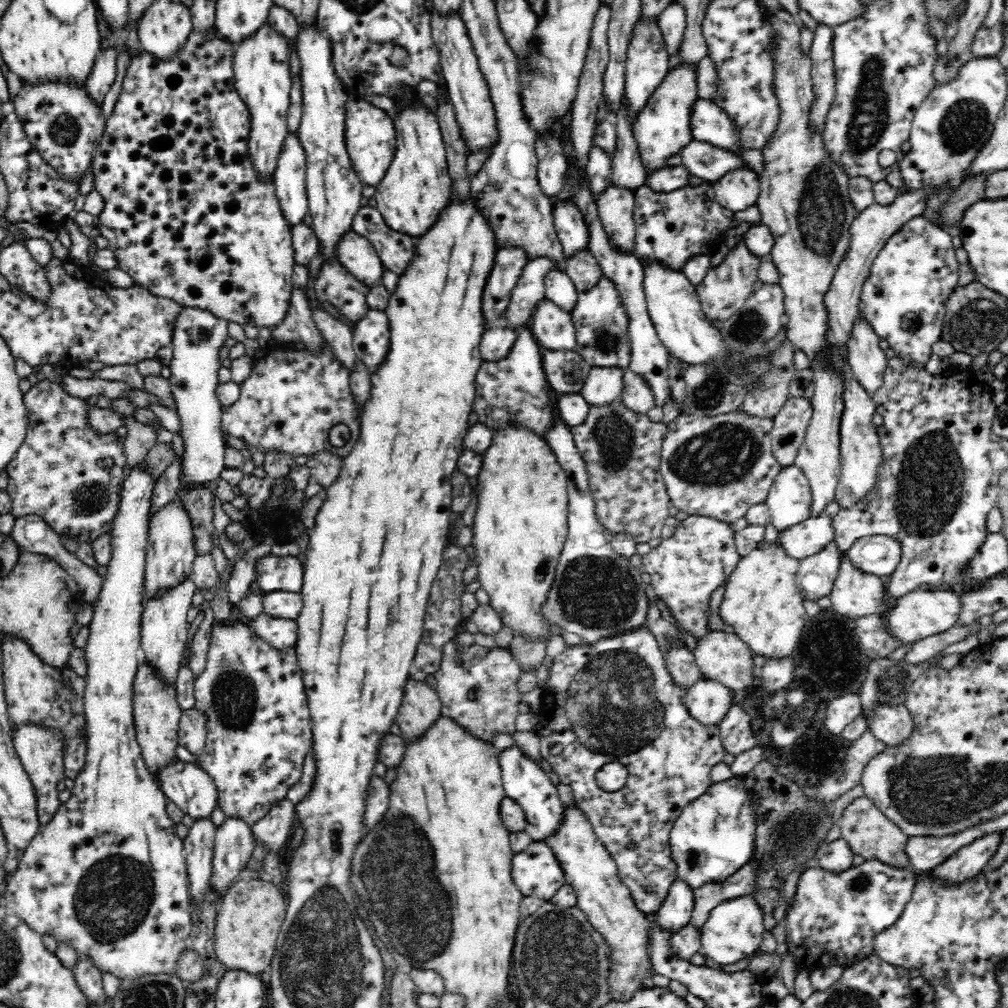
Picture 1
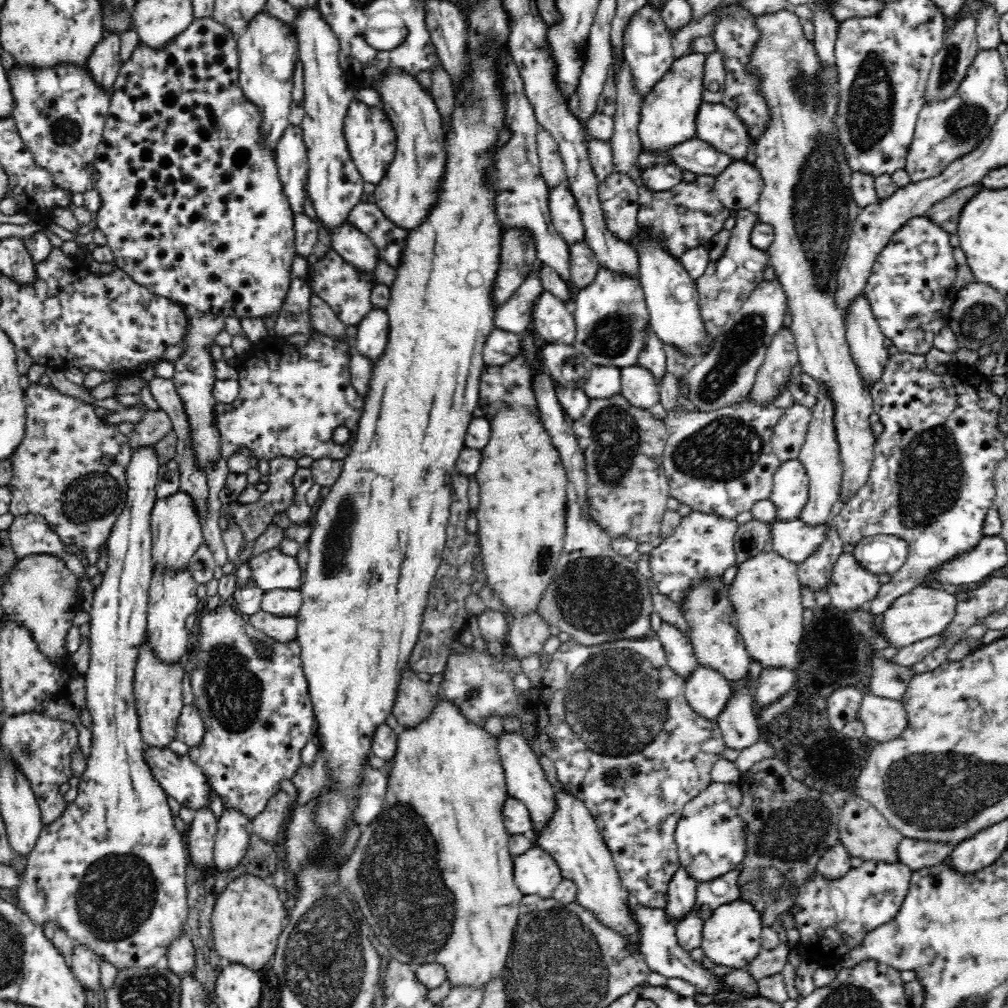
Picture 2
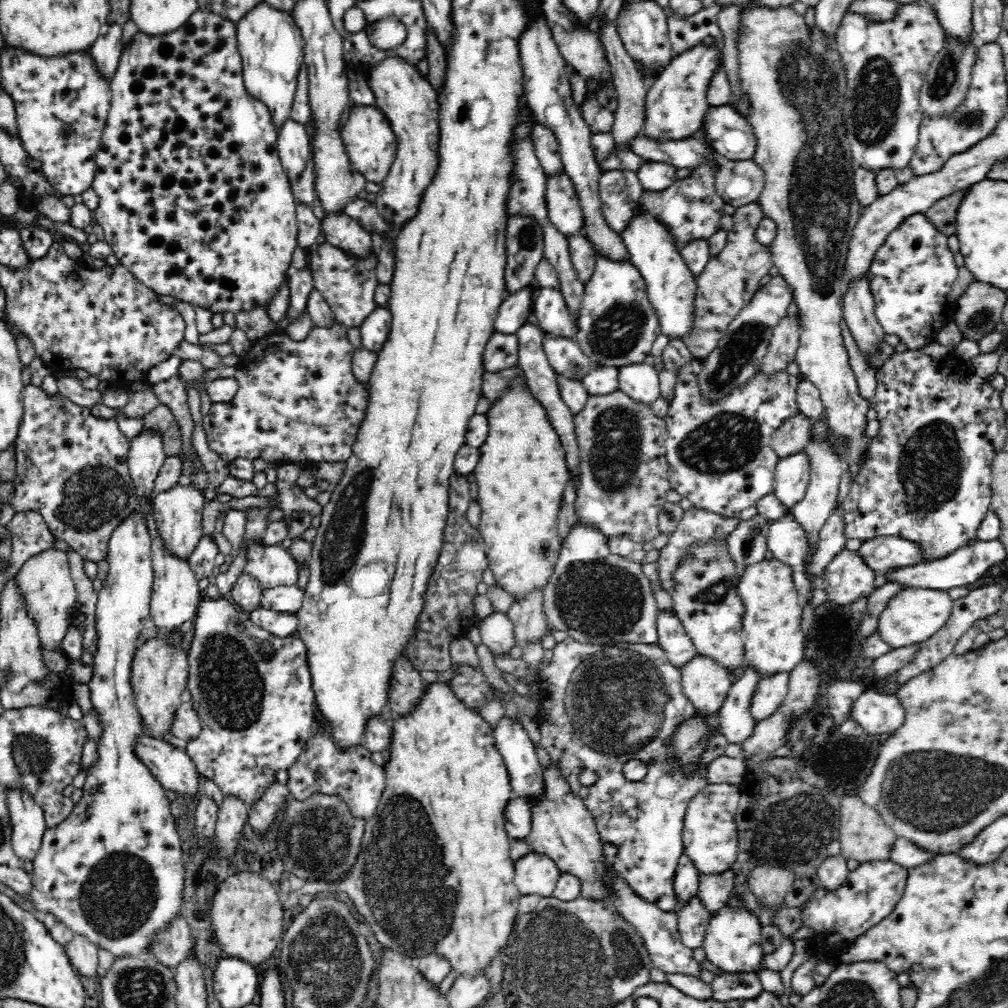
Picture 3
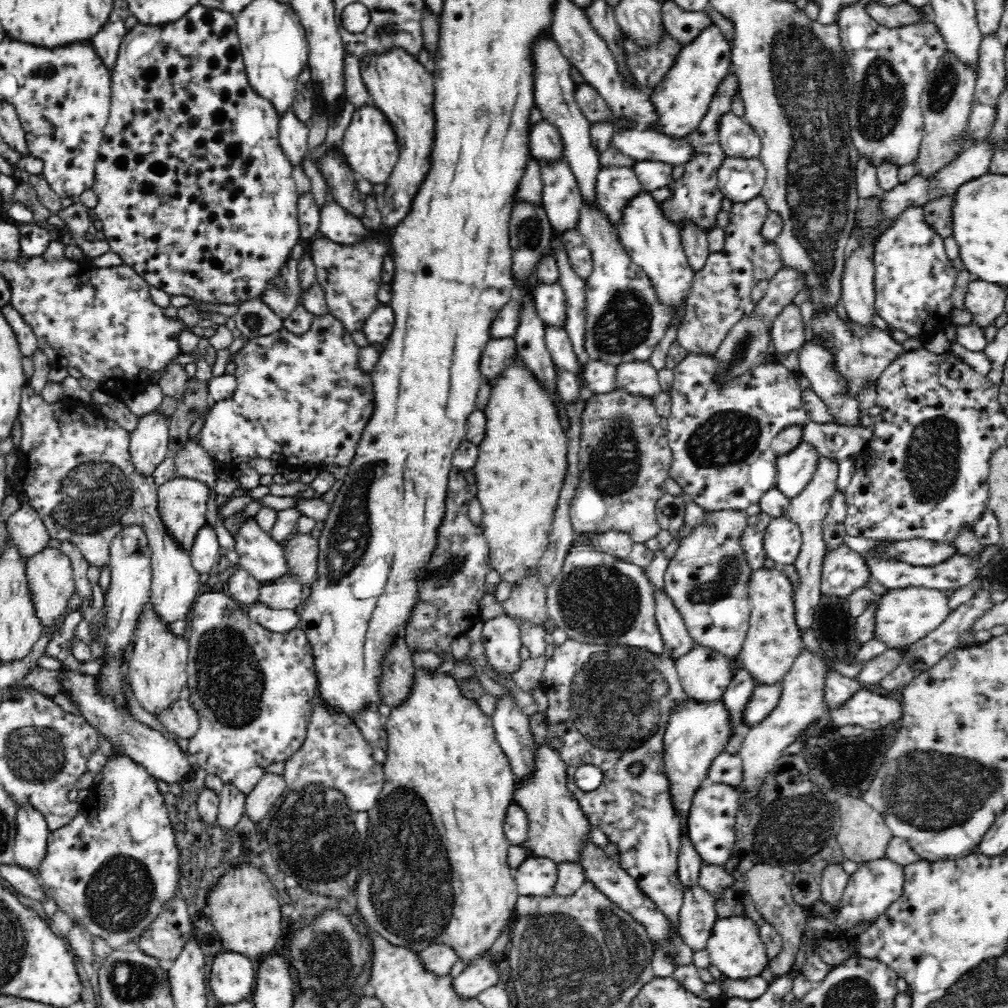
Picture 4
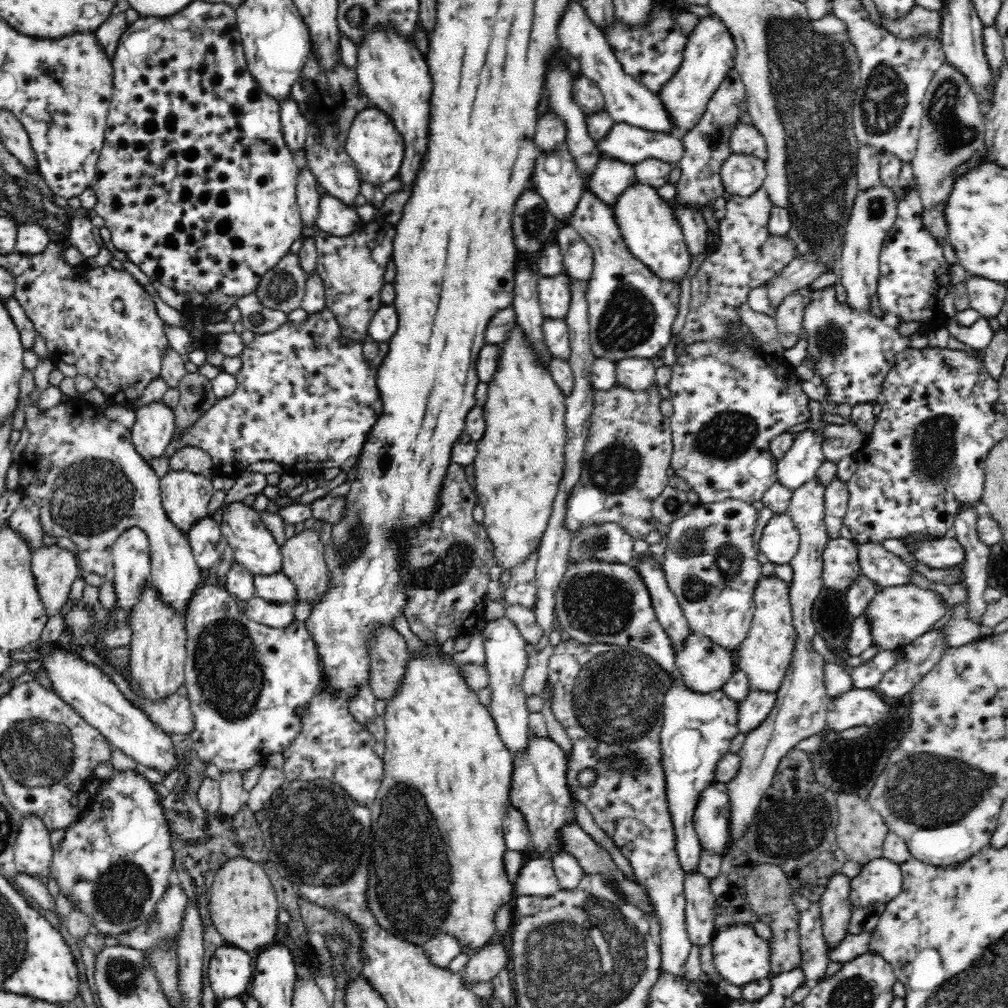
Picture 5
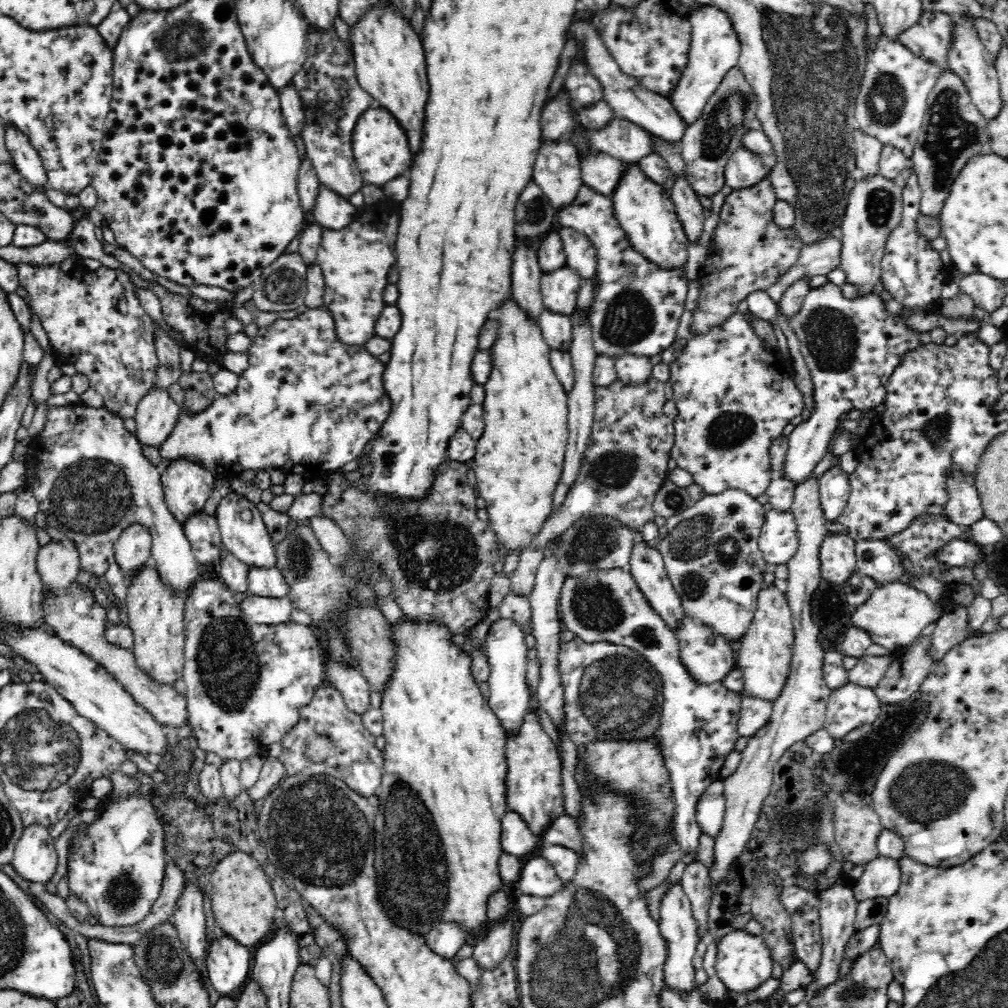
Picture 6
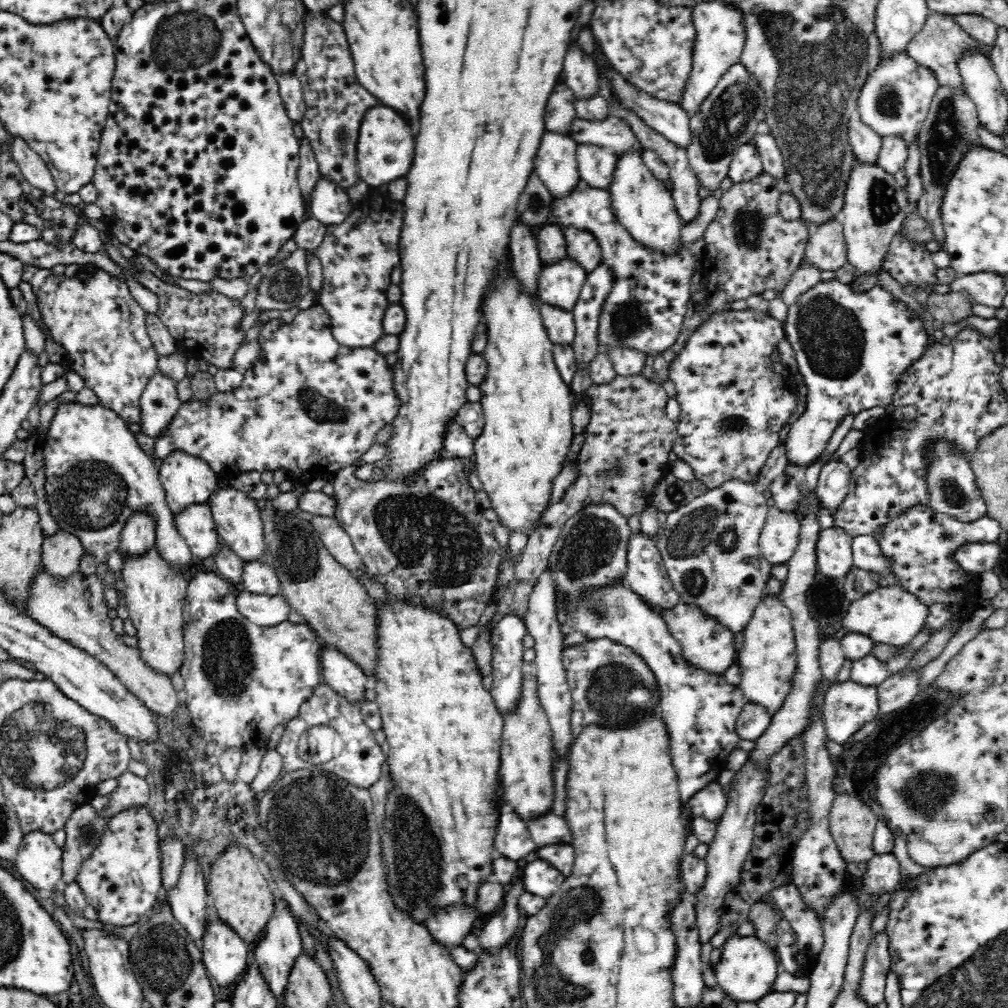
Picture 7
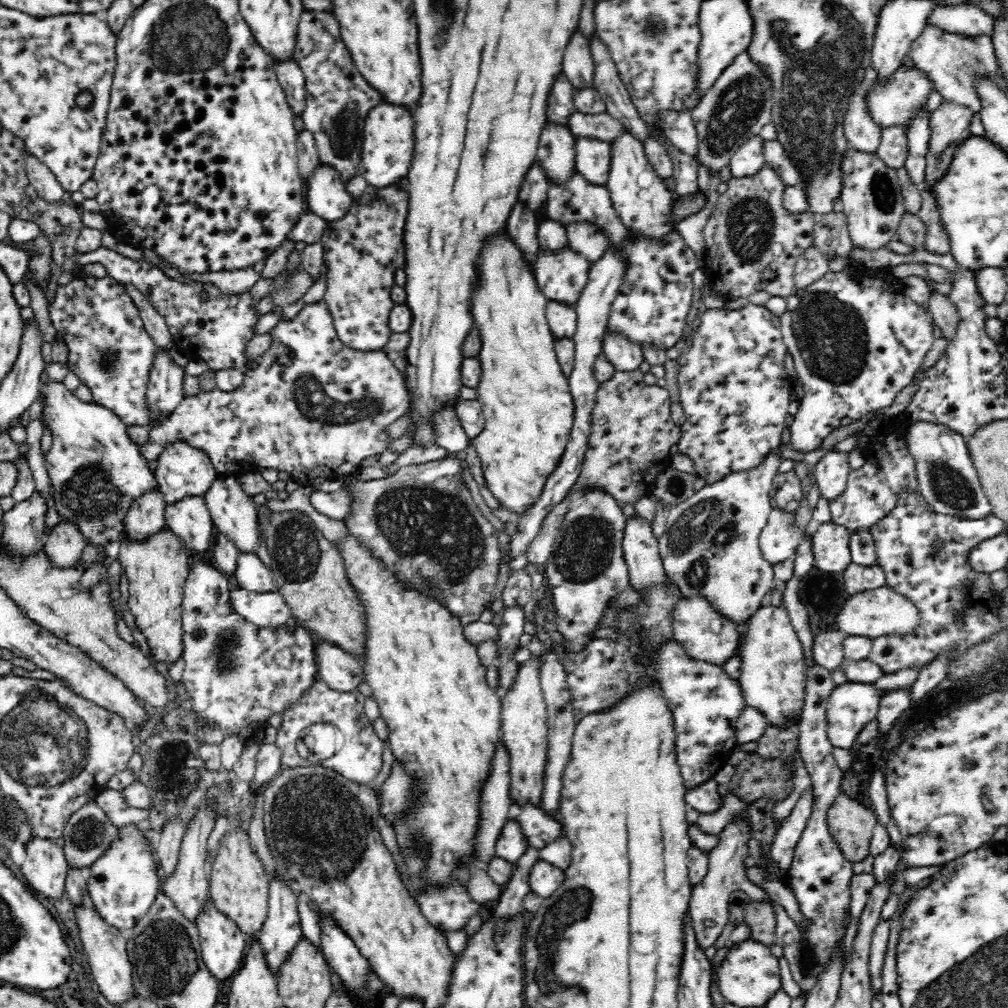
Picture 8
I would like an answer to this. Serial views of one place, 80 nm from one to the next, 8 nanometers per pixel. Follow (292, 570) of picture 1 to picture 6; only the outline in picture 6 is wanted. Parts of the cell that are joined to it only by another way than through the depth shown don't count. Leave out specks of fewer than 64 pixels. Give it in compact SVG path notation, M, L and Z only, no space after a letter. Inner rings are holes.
M231 491L220 502L215 519L217 520L222 542L234 557L251 568L274 568L277 566L276 544L267 531L258 507L240 493Z

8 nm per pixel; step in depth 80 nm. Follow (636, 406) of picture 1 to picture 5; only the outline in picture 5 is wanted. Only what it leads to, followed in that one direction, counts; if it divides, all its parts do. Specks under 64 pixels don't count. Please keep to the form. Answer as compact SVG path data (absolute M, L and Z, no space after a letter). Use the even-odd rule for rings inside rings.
M624 358L615 363L617 384L631 391L645 391L656 385L656 369L650 359Z

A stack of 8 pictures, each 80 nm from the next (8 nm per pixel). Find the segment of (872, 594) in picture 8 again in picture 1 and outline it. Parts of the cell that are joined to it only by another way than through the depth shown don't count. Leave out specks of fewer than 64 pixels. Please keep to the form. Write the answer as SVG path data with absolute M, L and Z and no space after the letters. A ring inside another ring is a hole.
M916 589L894 600L886 616L886 627L892 636L903 644L916 642L929 636L946 632L961 619L963 602L961 595L954 591Z

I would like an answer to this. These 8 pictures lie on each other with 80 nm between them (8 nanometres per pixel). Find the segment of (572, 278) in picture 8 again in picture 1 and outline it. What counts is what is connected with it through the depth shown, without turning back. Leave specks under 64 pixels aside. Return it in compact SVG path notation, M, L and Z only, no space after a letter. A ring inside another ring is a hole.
M546 298L537 304L532 313L530 329L542 350L575 350L577 341L571 313Z

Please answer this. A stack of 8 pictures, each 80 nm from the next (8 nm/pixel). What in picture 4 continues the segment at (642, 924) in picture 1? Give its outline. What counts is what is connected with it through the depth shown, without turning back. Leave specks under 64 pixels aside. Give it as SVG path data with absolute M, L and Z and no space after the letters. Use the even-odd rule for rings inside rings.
M548 745L544 746L536 750L535 771L517 787L513 800L528 815L529 831L521 845L535 856L552 859L556 864L576 863L583 870L581 858L585 846L592 843L592 823L567 786L567 776L566 763L561 760L559 753Z

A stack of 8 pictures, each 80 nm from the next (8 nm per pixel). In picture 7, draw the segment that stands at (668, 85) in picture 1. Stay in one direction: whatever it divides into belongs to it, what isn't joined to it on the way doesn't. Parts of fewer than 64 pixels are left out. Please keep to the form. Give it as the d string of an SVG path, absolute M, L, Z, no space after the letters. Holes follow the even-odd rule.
M722 1L696 3L692 10L692 22L694 25L694 48L692 52L692 68L686 80L686 86L682 90L678 106L688 116L699 111L700 105L718 84L723 74L735 64L740 63L740 56L744 48L744 25L742 25L742 13L732 5Z

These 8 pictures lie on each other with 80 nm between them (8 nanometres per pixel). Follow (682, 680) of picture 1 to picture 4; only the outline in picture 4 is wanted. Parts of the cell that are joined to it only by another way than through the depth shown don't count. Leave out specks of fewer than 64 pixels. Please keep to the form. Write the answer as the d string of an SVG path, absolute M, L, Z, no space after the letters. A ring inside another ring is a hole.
M655 591L657 620L662 635L662 650L672 659L678 660L694 647L694 639L688 634L684 619L664 591Z

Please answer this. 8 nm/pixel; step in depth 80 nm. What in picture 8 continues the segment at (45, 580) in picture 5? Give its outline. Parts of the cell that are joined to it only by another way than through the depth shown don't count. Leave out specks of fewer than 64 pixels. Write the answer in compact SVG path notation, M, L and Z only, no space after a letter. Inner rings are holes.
M62 521L50 531L43 550L50 559L50 565L65 569L78 564L84 546L86 541L78 527L74 523Z

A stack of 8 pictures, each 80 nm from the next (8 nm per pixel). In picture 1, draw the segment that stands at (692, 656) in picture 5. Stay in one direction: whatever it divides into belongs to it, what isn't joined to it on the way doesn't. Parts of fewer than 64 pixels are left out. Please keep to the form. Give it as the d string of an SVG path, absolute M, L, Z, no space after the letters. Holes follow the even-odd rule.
M700 679L684 698L688 713L702 725L720 725L730 712L732 694L718 682Z

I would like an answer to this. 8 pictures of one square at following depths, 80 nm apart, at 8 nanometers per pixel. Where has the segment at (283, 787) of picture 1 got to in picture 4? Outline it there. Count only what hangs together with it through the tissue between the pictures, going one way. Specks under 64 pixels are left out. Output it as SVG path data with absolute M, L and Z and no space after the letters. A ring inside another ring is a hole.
M221 588L204 589L198 595L188 627L187 688L190 689L189 702L198 714L200 726L194 738L189 740L189 757L206 774L218 776L224 785L230 783L247 796L261 776L270 773L269 766L274 762L285 764L306 740L319 688L312 647L300 626L289 633L275 633L252 622L246 607Z

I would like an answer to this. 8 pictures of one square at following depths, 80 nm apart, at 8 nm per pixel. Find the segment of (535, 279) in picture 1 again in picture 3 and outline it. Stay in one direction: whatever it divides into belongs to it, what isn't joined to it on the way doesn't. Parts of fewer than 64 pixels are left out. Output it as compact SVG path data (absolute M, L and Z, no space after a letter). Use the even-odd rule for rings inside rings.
M535 282L528 284L502 301L493 322L495 332L516 335L520 331L532 317L533 294L537 288Z

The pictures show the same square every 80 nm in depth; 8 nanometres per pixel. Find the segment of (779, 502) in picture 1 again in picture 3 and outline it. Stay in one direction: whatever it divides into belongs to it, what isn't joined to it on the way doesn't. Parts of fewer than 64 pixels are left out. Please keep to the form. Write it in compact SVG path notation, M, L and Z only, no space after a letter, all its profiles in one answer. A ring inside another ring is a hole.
M806 453L779 459L774 472L773 493L784 505L784 514L791 514L791 510L805 497L810 470Z

